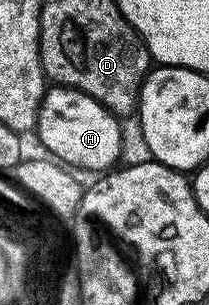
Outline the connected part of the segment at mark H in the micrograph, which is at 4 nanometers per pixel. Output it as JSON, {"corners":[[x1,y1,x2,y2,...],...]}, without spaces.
{"corners":[[54,87,42,96,42,103,38,110,36,136,38,135,41,143,46,145,50,152,58,153,57,160,63,166,75,167,74,165,79,165,82,169,109,171,119,164,122,156,122,128,119,118,105,109,99,101,88,96,87,93,82,93,78,89]]}

